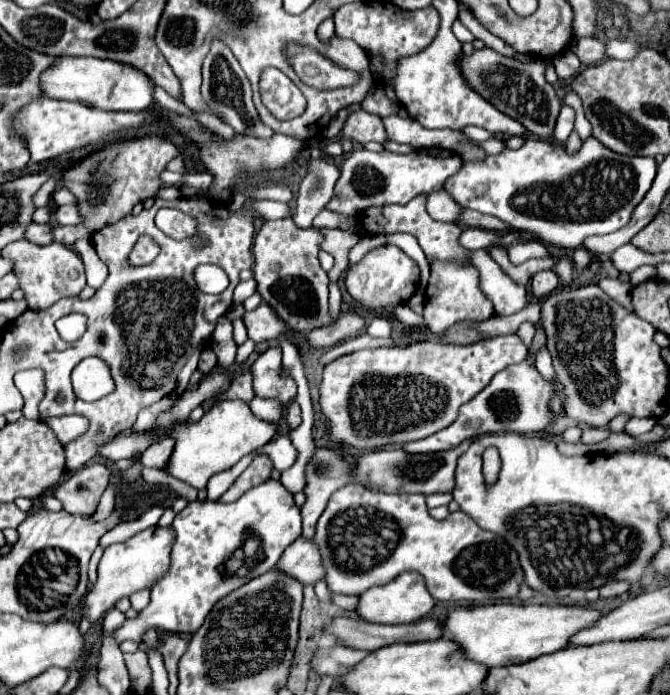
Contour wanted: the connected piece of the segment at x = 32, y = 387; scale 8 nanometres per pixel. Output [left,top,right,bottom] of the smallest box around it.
[15,369,45,420]

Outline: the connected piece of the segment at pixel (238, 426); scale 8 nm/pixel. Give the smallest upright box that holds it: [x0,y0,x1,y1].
[165,400,273,490]

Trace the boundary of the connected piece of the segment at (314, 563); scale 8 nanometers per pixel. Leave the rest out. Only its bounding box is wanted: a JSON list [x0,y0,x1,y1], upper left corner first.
[277,536,325,584]

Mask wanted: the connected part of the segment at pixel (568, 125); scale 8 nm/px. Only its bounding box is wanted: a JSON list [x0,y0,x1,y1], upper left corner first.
[555,106,575,144]

